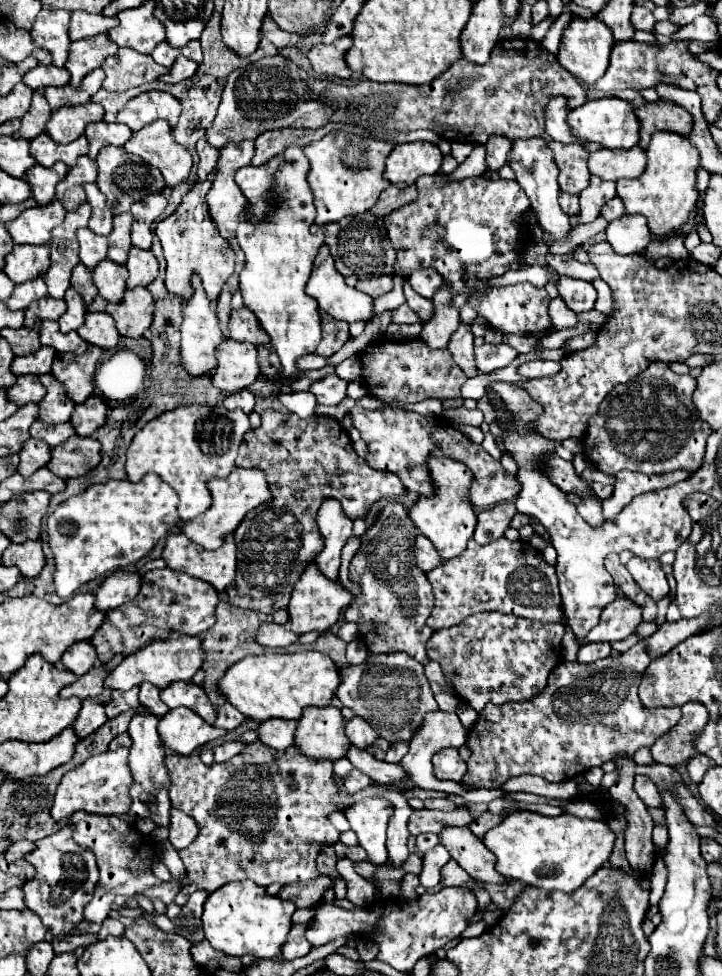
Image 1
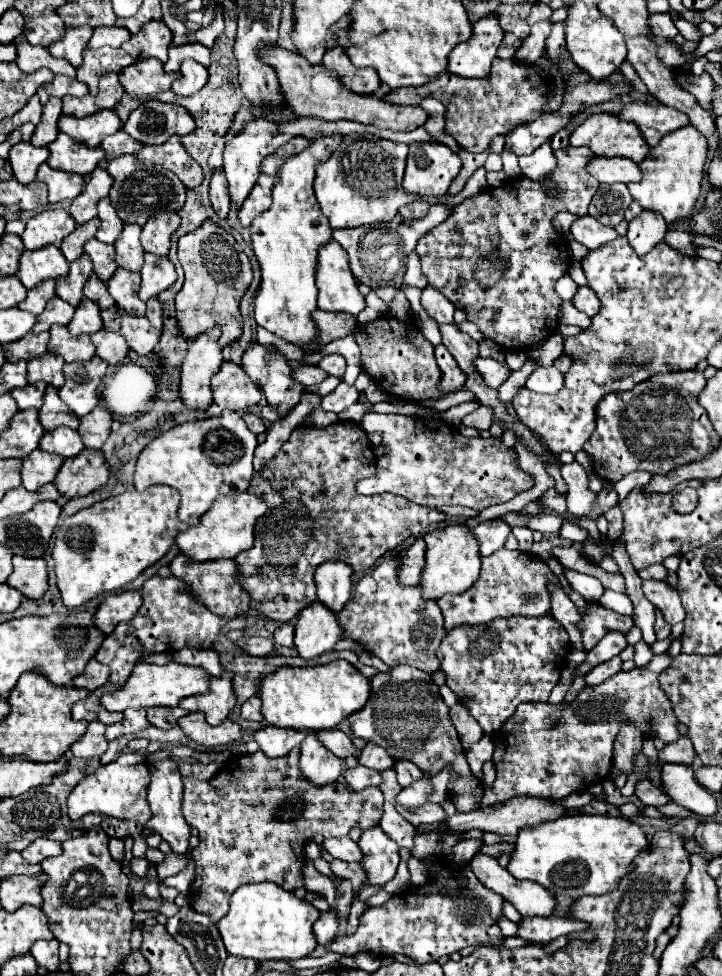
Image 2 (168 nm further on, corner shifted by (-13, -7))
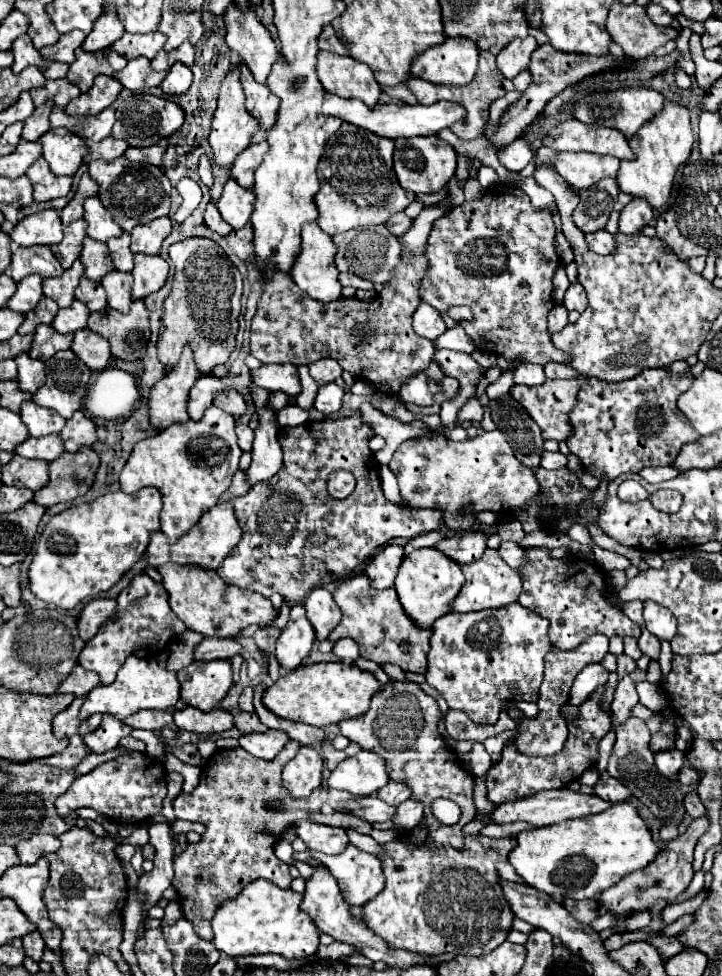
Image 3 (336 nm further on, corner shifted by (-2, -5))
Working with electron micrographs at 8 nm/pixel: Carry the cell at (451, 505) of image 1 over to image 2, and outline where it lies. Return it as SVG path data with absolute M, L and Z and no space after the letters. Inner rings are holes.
M449 524L443 532L435 530L425 534L423 540L427 544L425 566L419 580L423 600L439 600L445 594L461 594L475 584L481 570L481 556L477 552L479 546L475 544L475 538L471 538L471 528L465 524Z

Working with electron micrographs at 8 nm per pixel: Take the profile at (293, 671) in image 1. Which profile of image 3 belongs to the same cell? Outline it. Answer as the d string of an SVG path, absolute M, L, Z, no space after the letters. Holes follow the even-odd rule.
M320 662L300 666L296 670L290 670L286 676L278 678L270 688L266 688L262 702L270 712L274 712L280 718L326 728L340 720L364 714L370 706L370 698L378 690L378 680L370 672L356 668L356 664Z

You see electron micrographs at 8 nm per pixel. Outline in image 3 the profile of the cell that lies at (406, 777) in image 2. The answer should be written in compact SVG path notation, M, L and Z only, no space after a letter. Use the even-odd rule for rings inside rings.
M388 780L388 784L378 790L378 798L382 798L384 802L396 806L396 804L408 800L410 792L412 790L408 790L408 786L404 786L404 782L392 782L392 780Z

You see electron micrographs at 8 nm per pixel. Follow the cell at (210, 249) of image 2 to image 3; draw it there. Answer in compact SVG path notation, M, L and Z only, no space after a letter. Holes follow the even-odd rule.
M186 238L182 242L172 244L170 260L172 260L176 272L174 272L172 292L164 300L164 318L162 318L160 338L158 338L158 358L170 370L172 366L176 366L176 362L182 354L182 348L186 344L190 344L200 372L208 374L208 372L212 372L214 366L224 364L234 350L236 332L238 332L240 296L242 296L242 276L240 276L238 268L230 262L230 258L224 254L224 250L210 238Z

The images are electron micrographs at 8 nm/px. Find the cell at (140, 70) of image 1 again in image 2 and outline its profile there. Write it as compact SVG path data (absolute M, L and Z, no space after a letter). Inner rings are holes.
M155 58L139 60L119 72L119 82L131 96L151 96L169 90L177 78L179 72L165 72L163 64Z

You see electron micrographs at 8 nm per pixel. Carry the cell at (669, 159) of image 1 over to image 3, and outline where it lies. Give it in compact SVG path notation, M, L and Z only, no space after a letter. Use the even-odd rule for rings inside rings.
M664 102L662 112L652 118L648 124L644 124L636 136L630 138L630 148L634 152L634 160L624 160L620 164L616 182L620 192L634 196L634 198L646 198L646 202L662 210L672 194L672 182L678 174L678 168L686 166L690 154L692 154L694 134L690 126L690 112L674 102Z

